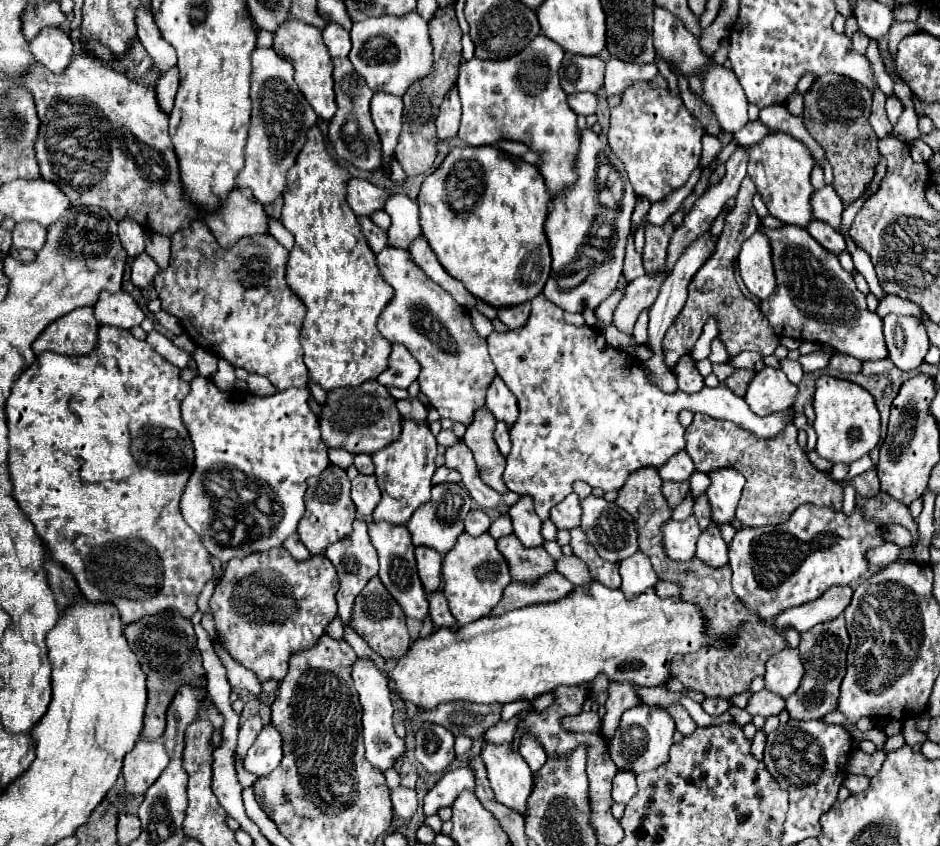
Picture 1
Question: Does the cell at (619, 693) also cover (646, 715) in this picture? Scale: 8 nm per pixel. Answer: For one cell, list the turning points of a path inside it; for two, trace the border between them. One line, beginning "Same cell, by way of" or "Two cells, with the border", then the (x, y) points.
Two cells, with the border (608, 748), (610, 745), (610, 740), (613, 739), (613, 733), (619, 726), (620, 720), (622, 719), (624, 712), (641, 703)

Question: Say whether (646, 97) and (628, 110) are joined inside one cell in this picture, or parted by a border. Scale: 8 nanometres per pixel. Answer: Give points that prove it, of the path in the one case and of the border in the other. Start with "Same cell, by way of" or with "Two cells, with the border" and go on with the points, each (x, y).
Same cell, by way of (635, 105)

